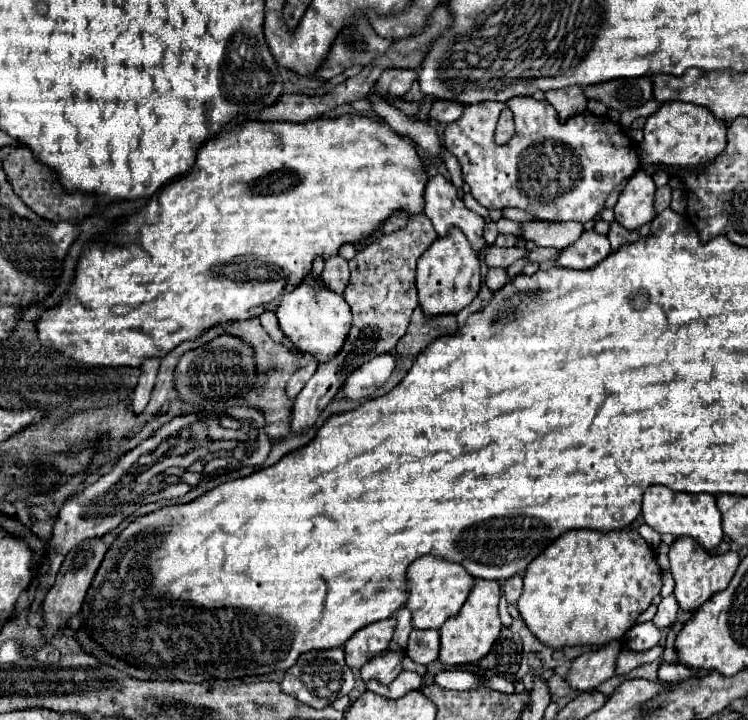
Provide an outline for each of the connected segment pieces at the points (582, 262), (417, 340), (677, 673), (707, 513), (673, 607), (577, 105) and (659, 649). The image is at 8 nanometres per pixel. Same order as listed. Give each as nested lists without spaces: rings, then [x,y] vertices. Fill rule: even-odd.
[[[584,230],[574,244],[562,250],[562,256],[558,256],[556,264],[574,270],[590,270],[600,264],[610,252],[612,248],[606,236],[598,234],[596,230]]]
[[[418,308],[410,320],[410,328],[406,330],[406,334],[402,336],[402,340],[396,346],[396,354],[416,358],[432,340],[454,334],[454,332],[456,332],[456,316],[454,314],[426,318]]]
[[[662,664],[660,670],[658,670],[658,676],[660,676],[662,682],[672,682],[672,684],[676,684],[676,682],[684,682],[684,680],[690,680],[692,676],[698,678],[696,672],[692,672],[690,668],[682,666],[682,664]]]
[[[650,486],[642,498],[642,516],[648,526],[652,526],[660,534],[672,534],[676,538],[690,536],[702,548],[712,550],[716,548],[722,538],[722,520],[720,510],[716,508],[716,498],[710,494],[686,494],[686,492],[672,492],[666,486]]]
[[[668,596],[668,598],[662,598],[662,602],[658,604],[658,612],[654,616],[654,624],[658,628],[668,628],[674,624],[676,620],[676,612],[678,612],[678,602],[674,596]]]
[[[580,86],[550,90],[550,92],[546,92],[546,100],[558,110],[562,122],[568,120],[570,116],[586,110],[586,96],[584,96],[584,88],[580,88]]]
[[[657,645],[645,653],[635,653],[627,647],[624,647],[621,649],[617,658],[615,673],[617,675],[626,675],[634,668],[646,663],[651,663],[661,657],[663,651],[664,647],[661,645]]]

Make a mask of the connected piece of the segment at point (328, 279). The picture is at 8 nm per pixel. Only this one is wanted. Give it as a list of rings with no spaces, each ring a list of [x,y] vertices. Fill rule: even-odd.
[[[332,256],[326,260],[326,266],[324,266],[324,272],[322,272],[322,280],[324,284],[336,292],[336,294],[342,294],[348,280],[350,280],[350,270],[348,270],[348,262],[342,258],[342,256]]]

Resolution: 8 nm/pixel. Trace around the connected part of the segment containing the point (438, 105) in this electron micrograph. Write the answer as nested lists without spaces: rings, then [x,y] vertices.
[[[432,100],[430,116],[438,122],[450,124],[462,116],[462,110],[464,110],[462,104],[454,104],[454,102],[446,102],[446,100]]]

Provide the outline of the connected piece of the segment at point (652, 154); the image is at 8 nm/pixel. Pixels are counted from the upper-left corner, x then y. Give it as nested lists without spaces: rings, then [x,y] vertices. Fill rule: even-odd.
[[[666,102],[656,114],[646,120],[644,140],[638,146],[640,168],[650,164],[664,164],[672,168],[692,168],[708,164],[726,148],[726,124],[718,120],[708,108],[688,102]]]

